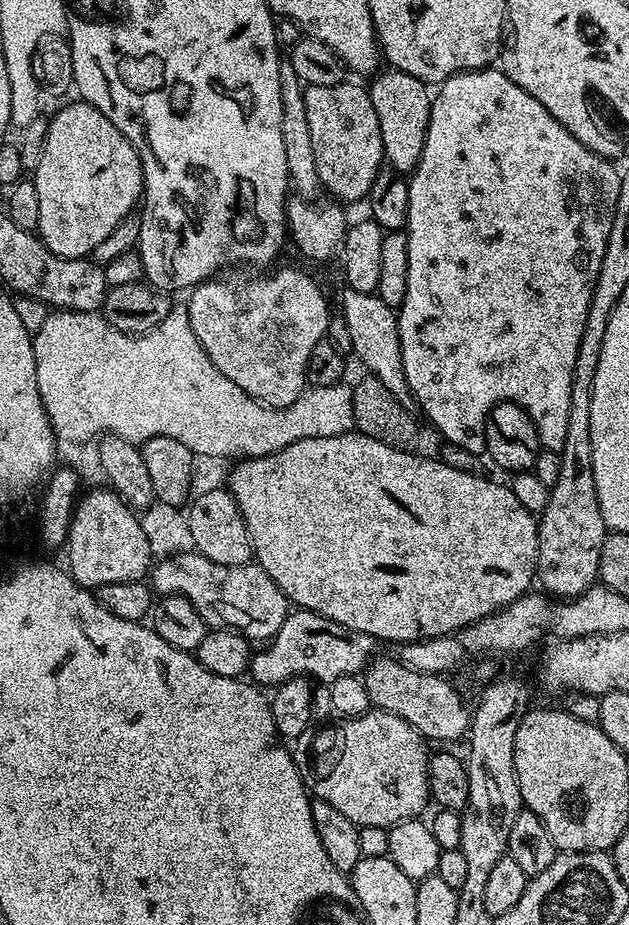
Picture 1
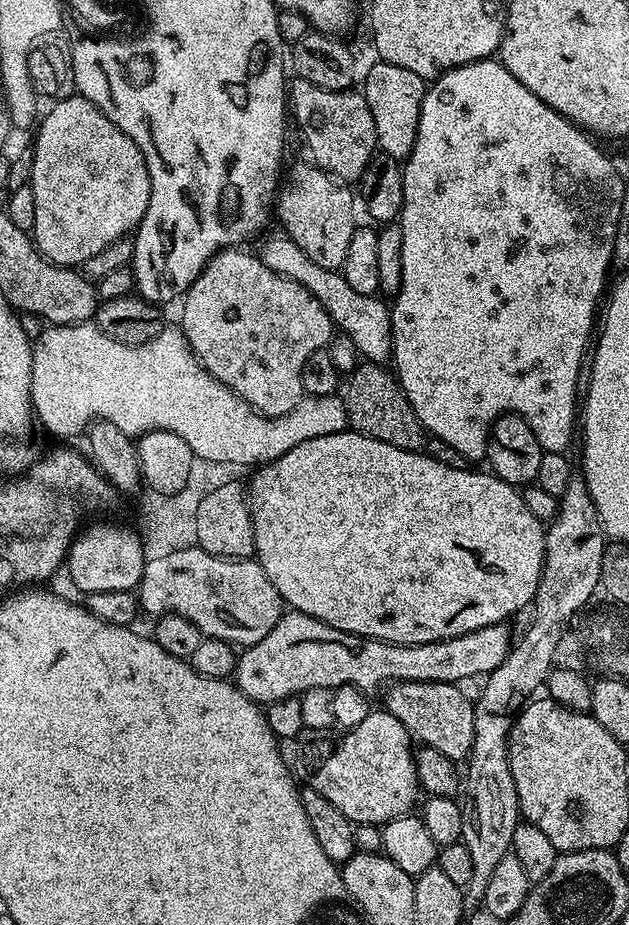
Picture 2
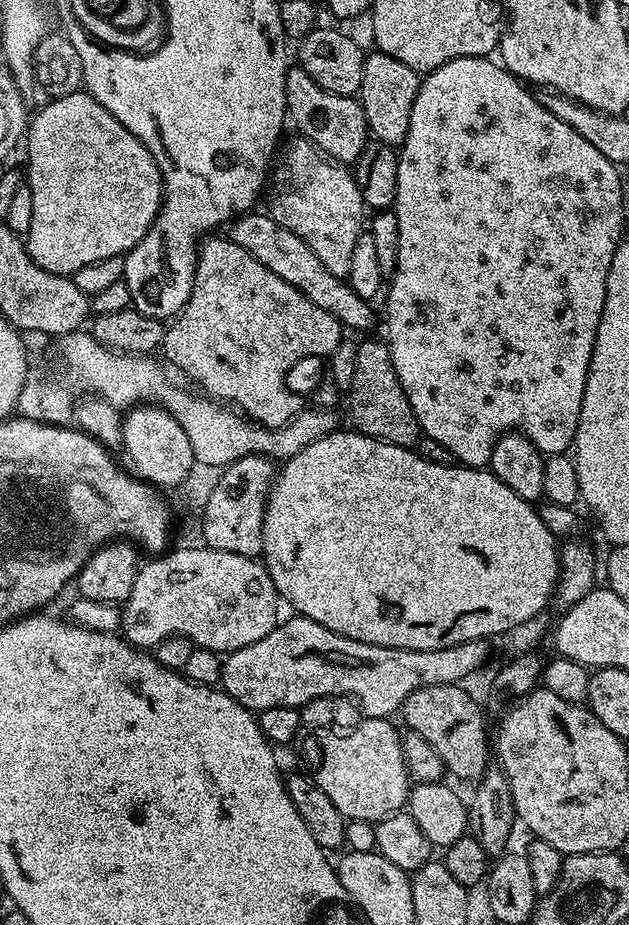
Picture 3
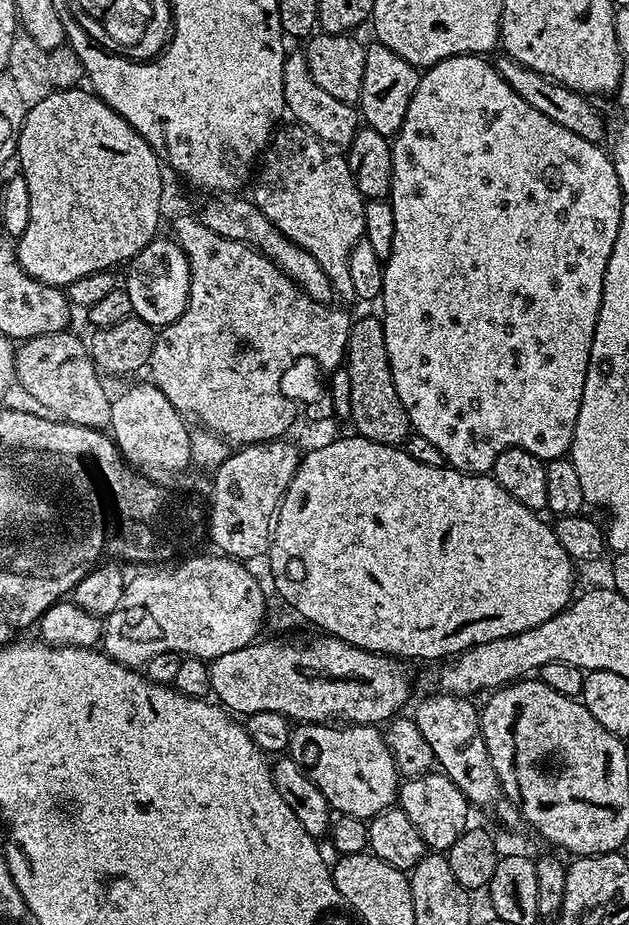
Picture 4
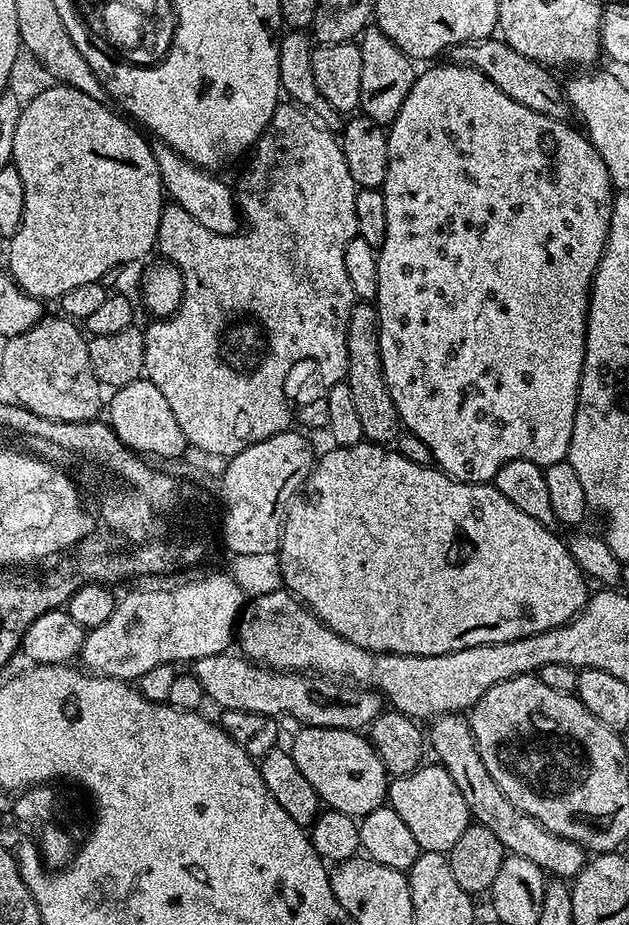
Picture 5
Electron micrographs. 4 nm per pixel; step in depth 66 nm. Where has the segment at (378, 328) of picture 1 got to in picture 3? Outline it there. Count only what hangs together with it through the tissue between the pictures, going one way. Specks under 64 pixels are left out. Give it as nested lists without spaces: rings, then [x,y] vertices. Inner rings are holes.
[[[260,210],[245,212],[243,216],[231,221],[232,241],[242,246],[242,250],[246,250],[254,258],[258,258],[258,262],[262,262],[266,270],[278,274],[282,282],[290,282],[290,286],[294,286],[303,296],[310,298],[314,306],[322,306],[322,310],[332,313],[345,329],[357,328],[360,332],[366,331],[372,324],[373,305],[358,294],[354,294],[347,279],[334,275],[331,267],[320,260],[318,254],[314,254],[314,250],[310,250],[310,246],[306,246],[306,242],[302,242],[298,234],[294,234],[294,230],[279,224],[271,214],[261,212]]]

